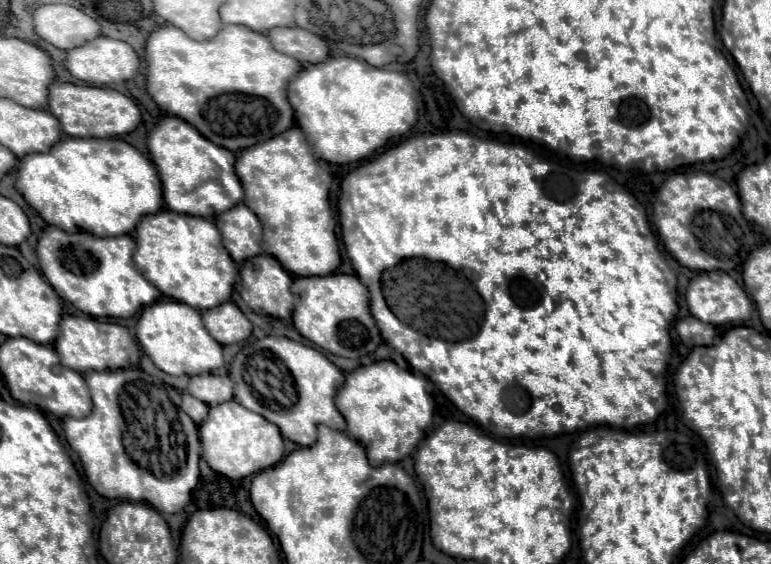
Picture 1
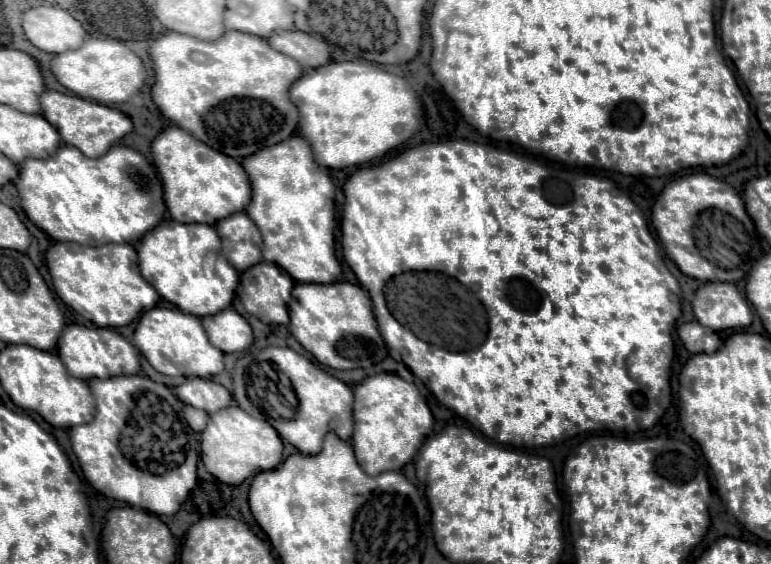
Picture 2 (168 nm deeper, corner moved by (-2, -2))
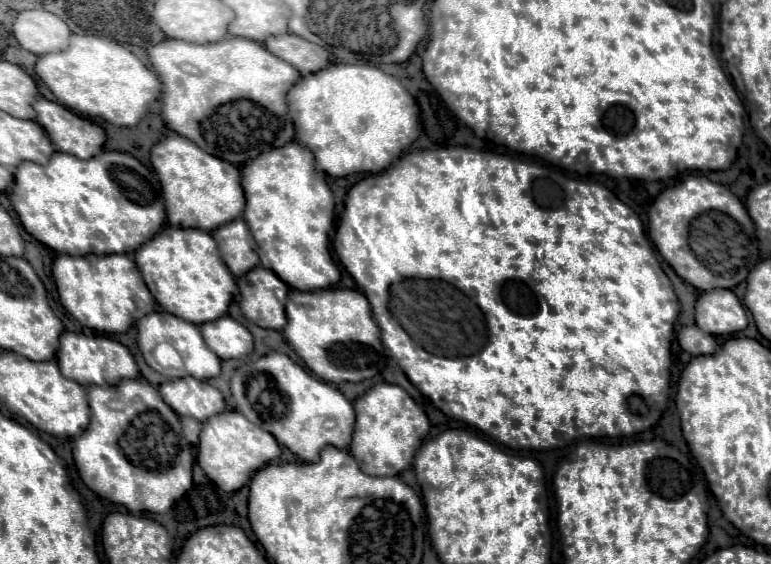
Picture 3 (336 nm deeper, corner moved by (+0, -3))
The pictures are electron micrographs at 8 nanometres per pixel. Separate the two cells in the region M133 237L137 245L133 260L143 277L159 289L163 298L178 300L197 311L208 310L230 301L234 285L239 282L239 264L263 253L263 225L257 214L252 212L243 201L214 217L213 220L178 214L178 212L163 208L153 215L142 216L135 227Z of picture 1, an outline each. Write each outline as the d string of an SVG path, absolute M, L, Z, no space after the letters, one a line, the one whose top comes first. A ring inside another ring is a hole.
M243 201L213 219L222 236L222 247L240 264L261 255L263 225Z
M163 208L153 215L142 216L135 227L133 237L137 245L133 253L136 268L146 280L159 289L163 298L178 300L197 311L208 310L231 300L234 285L239 282L239 264L233 261L225 247L222 247L221 233L212 219L178 214L178 212Z

